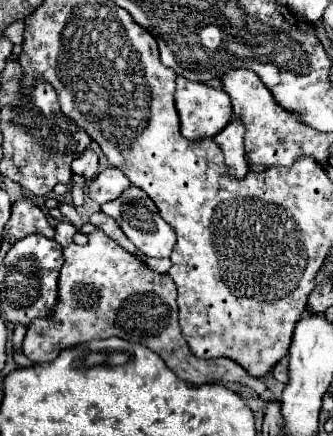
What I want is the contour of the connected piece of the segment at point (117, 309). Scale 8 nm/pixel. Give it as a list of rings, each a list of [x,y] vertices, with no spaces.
[[[101,229],[89,235],[87,245],[79,247],[71,243],[65,247],[63,259],[65,263],[57,285],[57,307],[53,307],[45,319],[33,319],[27,327],[23,353],[33,363],[53,361],[63,349],[79,343],[119,337],[149,347],[187,383],[203,385],[217,381],[217,361],[197,359],[181,335],[177,323],[177,289],[167,275],[151,271],[139,257],[119,247]]]

